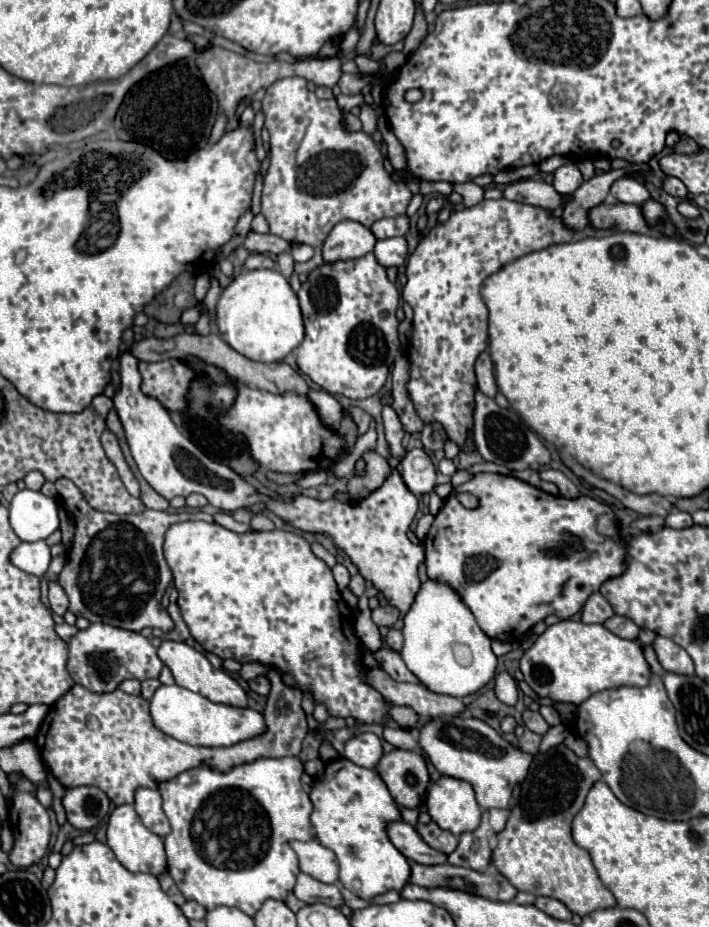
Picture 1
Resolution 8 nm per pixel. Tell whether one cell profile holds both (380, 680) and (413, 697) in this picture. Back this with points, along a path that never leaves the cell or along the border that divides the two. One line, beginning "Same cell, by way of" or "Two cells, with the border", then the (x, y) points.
Same cell, by way of (399, 694)

